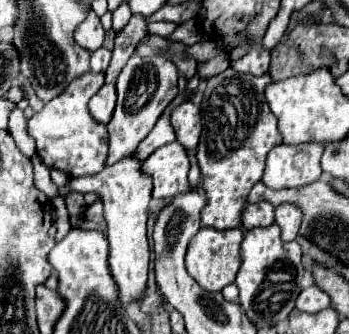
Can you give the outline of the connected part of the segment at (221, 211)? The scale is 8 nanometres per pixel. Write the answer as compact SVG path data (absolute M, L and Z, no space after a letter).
M225 69L219 75L213 75L207 81L207 89L203 93L201 101L201 123L203 133L197 145L197 161L201 167L201 187L207 193L207 209L203 209L201 225L213 227L213 229L241 229L241 215L243 207L247 205L247 195L253 189L253 185L263 177L265 173L265 159L267 153L281 143L281 135L275 123L275 115L271 115L269 103L263 95L265 85L271 81L271 73L265 75L249 75L249 73L237 73L235 69Z

